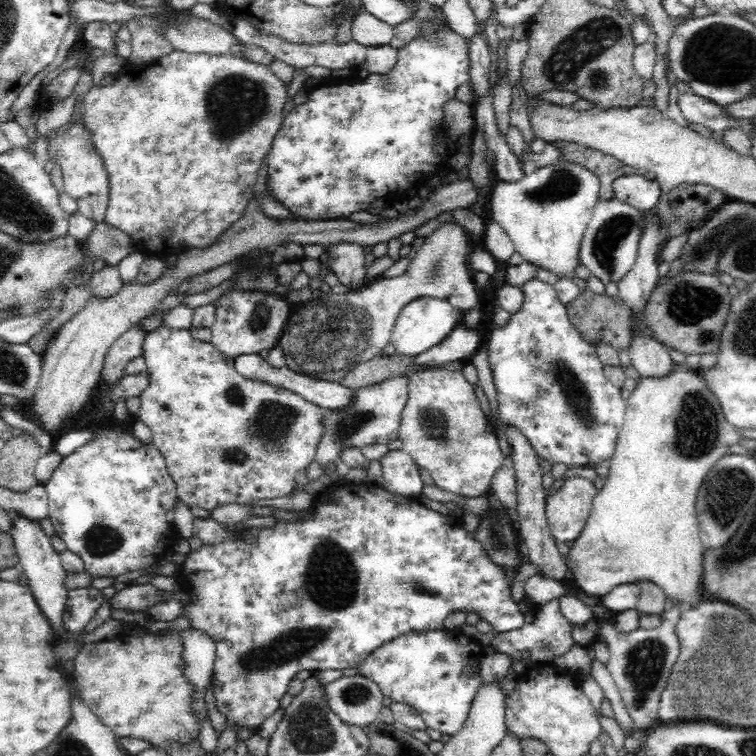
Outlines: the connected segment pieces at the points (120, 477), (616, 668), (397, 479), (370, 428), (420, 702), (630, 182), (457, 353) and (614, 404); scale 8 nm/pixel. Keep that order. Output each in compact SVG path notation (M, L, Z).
M116 425L110 427L99 426L91 430L91 433L92 438L87 443L78 447L73 453L62 457L58 468L54 470L50 478L46 479L46 482L43 482L43 485L45 486L49 502L48 517L50 517L54 525L55 533L66 544L67 550L78 554L78 557L84 562L85 572L88 572L88 575L94 577L94 579L99 577L110 577L113 579L129 572L156 565L164 559L164 556L168 554L169 539L167 534L170 534L171 528L174 530L172 524L175 517L175 504L181 500L179 500L177 486L172 480L170 473L167 472L165 458L152 440L150 442L140 442L130 430Z
M678 603L669 612L664 613L662 616L664 622L657 628L644 629L639 627L638 630L631 630L628 634L622 634L612 626L611 622L598 619L597 640L605 643L606 648L608 648L607 669L610 671L616 687L618 687L622 701L628 709L628 714L632 717L633 730L637 736L657 724L660 695L668 683L672 666L674 666L678 652L680 652L680 645L678 645L678 637L676 637L674 628L685 609L682 603Z
M390 450L380 456L380 466L387 491L403 497L420 496L422 478L413 458L404 450Z
M410 374L398 375L384 382L354 390L353 401L344 409L322 409L322 436L318 440L315 456L307 468L308 480L316 480L325 474L328 466L341 460L341 452L349 448L363 449L373 444L387 445L396 440L401 425L402 408L408 400Z
M439 628L398 635L374 650L357 668L358 675L380 686L384 696L394 702L413 706L421 714L426 726L452 736L462 730L469 715L470 705L481 686L481 661L484 659L485 648L475 638L464 635L461 629Z
M641 172L617 178L613 184L614 197L642 212L652 210L661 197L659 182L642 177Z
M460 324L454 327L448 335L438 345L416 354L413 362L418 363L423 368L443 366L447 362L462 361L467 362L481 344L480 328L472 329Z
M534 278L522 285L521 289L524 293L522 308L510 317L506 326L490 332L487 344L487 360L490 361L492 378L498 393L499 413L504 427L513 425L517 430L520 430L529 440L536 456L550 462L552 466L554 464L564 464L566 468L588 467L595 469L595 466L598 466L603 460L609 461L615 453L617 438L625 420L626 400L622 398L620 389L605 377L602 370L603 364L598 358L594 346L582 339L582 335L569 319L567 308L558 299L558 293L556 293L554 287L550 283Z

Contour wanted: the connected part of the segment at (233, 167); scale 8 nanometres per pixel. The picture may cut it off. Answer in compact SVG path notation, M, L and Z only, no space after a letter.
M174 49L170 54L150 63L140 65L127 63L118 72L118 76L121 80L120 84L113 83L108 86L94 84L82 100L85 127L89 128L89 133L93 136L93 149L101 155L102 162L105 163L106 174L109 175L109 202L105 217L98 223L118 227L134 240L142 255L164 261L169 256L178 256L184 251L201 249L214 244L223 231L243 217L248 202L253 199L258 170L260 170L284 120L282 114L288 101L286 82L282 82L279 77L276 77L268 65L248 62L240 55L184 52L178 49Z

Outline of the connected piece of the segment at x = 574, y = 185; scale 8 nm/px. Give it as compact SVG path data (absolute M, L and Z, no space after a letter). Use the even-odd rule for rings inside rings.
M557 161L545 167L531 167L520 180L495 182L489 219L504 229L523 260L558 275L558 279L572 279L581 264L579 250L599 202L598 190L598 177L579 163Z

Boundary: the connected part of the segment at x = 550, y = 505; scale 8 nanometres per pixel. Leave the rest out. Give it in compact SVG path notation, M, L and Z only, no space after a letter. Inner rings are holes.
M575 476L566 478L555 494L545 498L546 522L553 537L564 543L576 541L588 520L597 492L594 483Z

